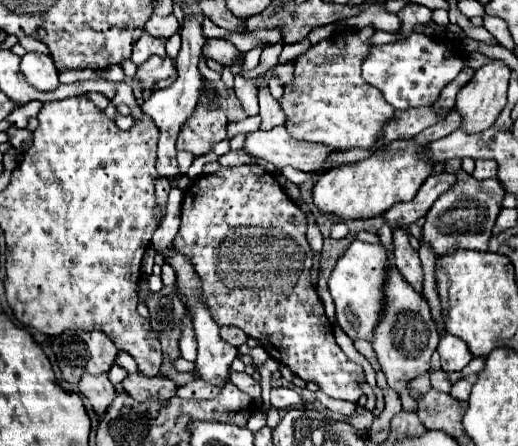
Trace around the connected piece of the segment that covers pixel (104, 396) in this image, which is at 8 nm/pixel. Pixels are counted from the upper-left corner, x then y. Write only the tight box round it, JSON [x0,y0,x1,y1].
[78,372,114,414]

